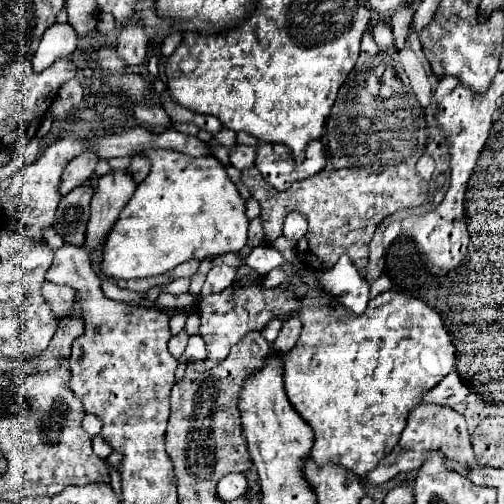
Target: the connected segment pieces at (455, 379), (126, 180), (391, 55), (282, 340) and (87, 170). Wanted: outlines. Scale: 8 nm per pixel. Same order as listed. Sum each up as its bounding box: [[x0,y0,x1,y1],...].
[[423,370,471,406],[85,170,137,250],[241,30,429,270],[271,316,301,356],[59,152,99,196]]

